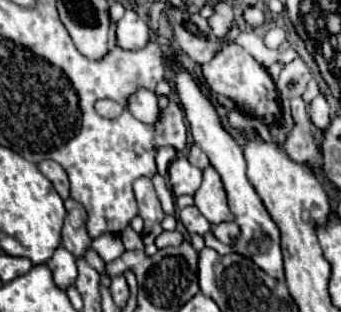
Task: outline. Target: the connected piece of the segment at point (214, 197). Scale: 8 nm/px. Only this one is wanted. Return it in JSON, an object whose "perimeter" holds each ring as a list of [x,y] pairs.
{"perimeter":[[[214,167],[204,169],[204,181],[194,195],[194,201],[196,201],[196,207],[200,209],[200,213],[212,225],[220,225],[224,221],[234,221],[234,215],[228,209],[224,185]]]}

